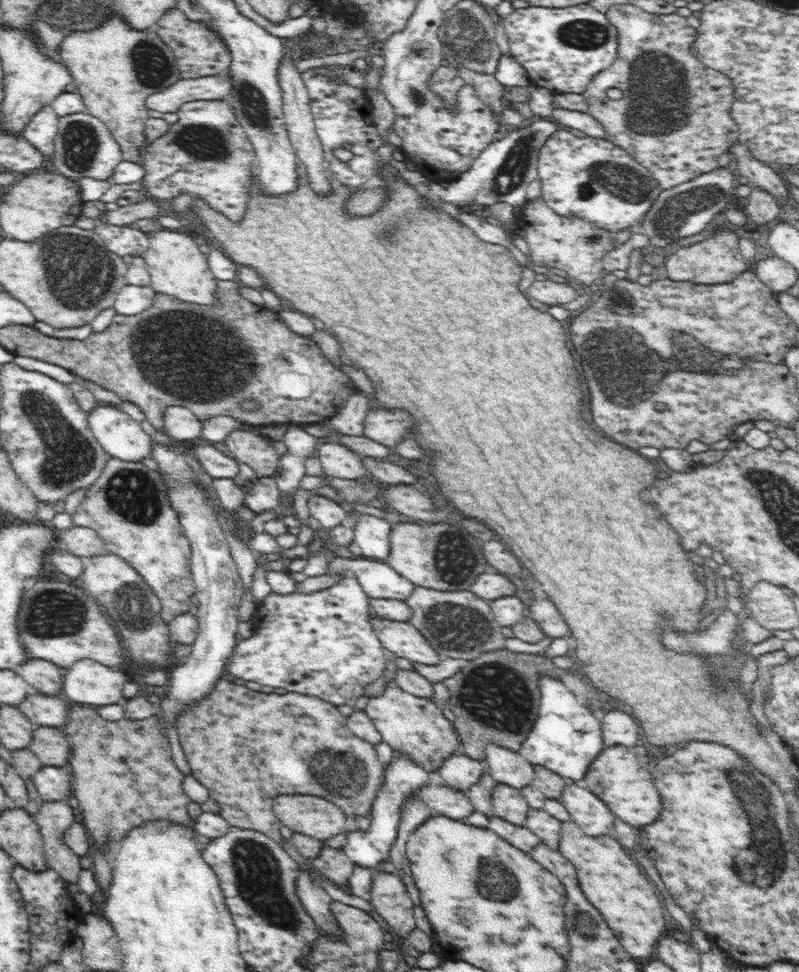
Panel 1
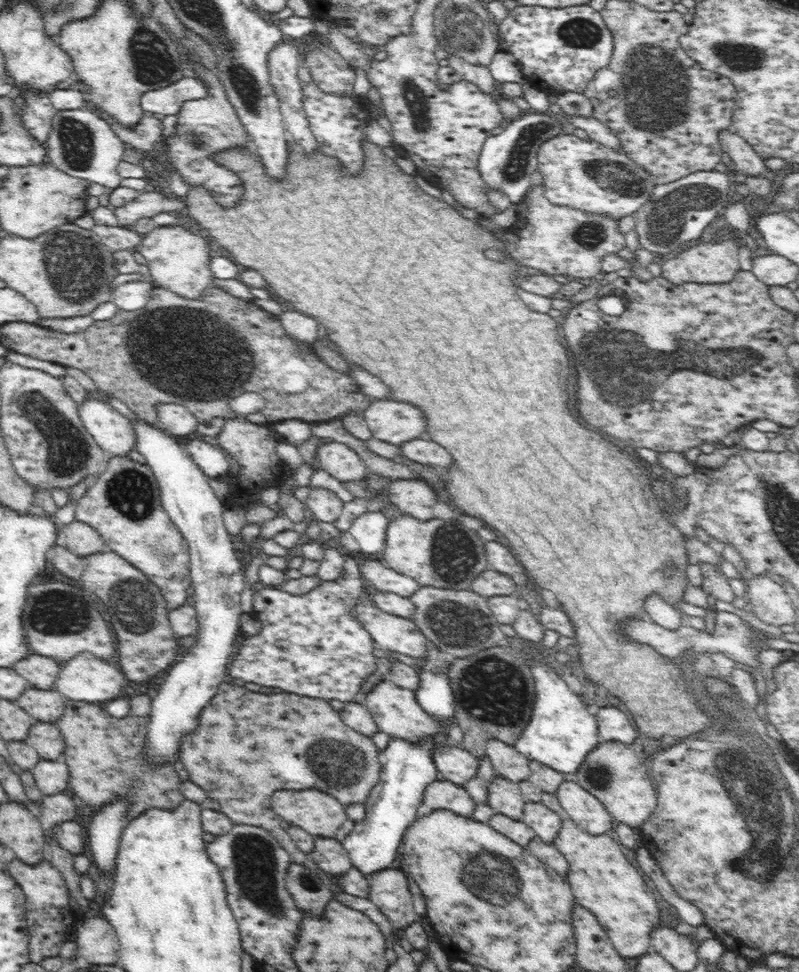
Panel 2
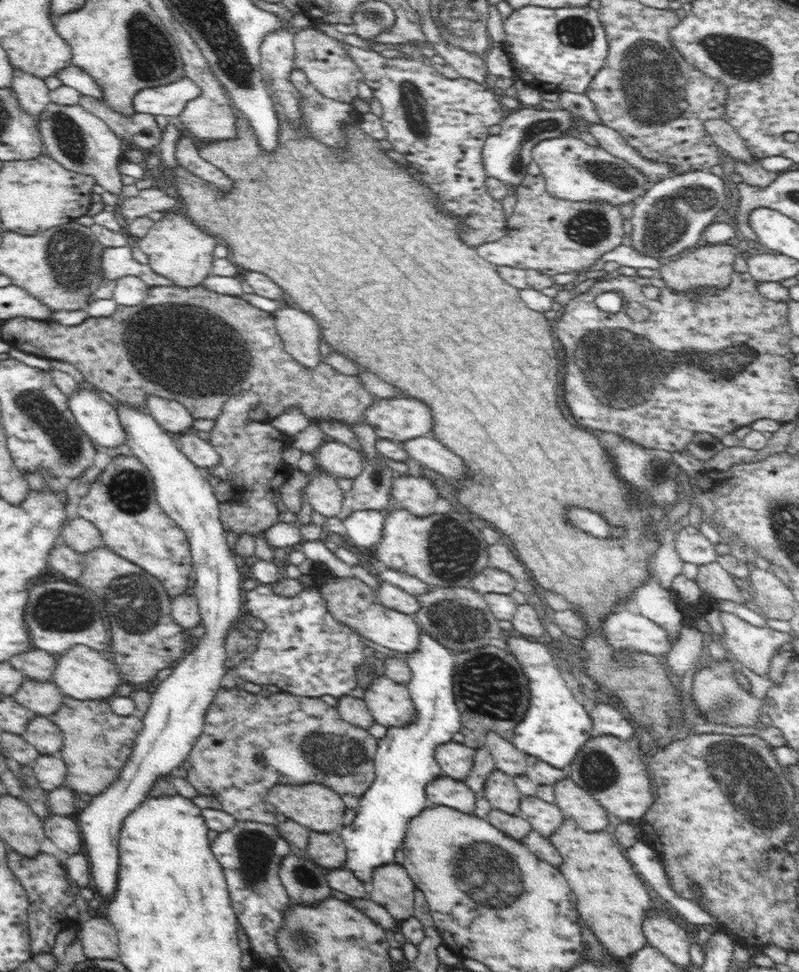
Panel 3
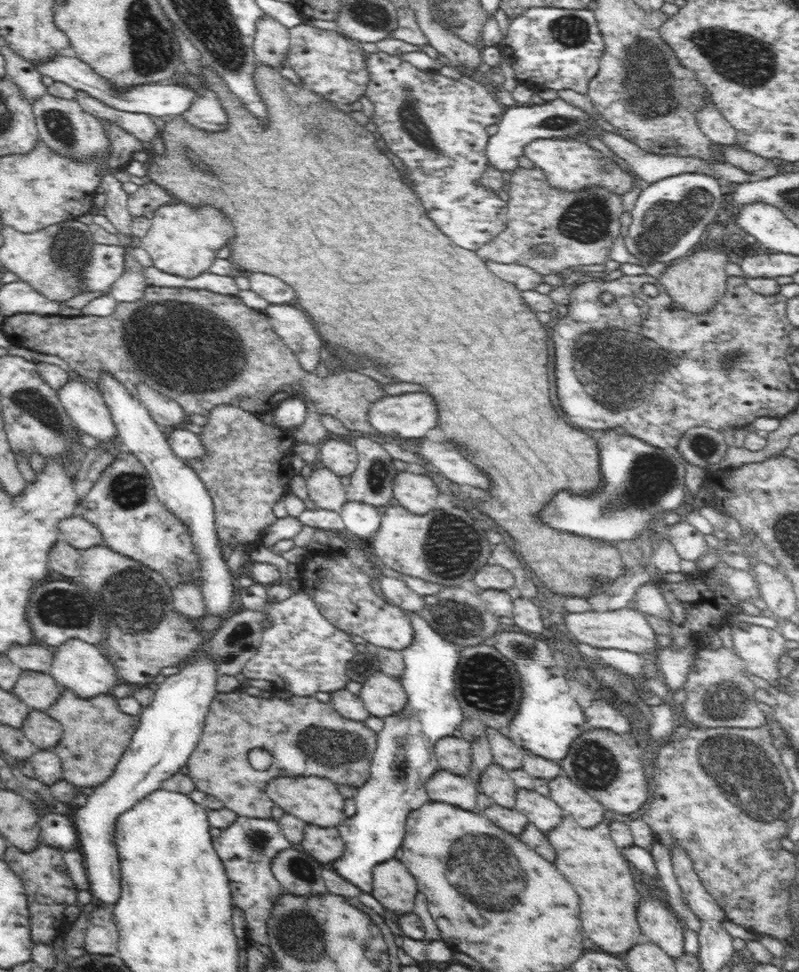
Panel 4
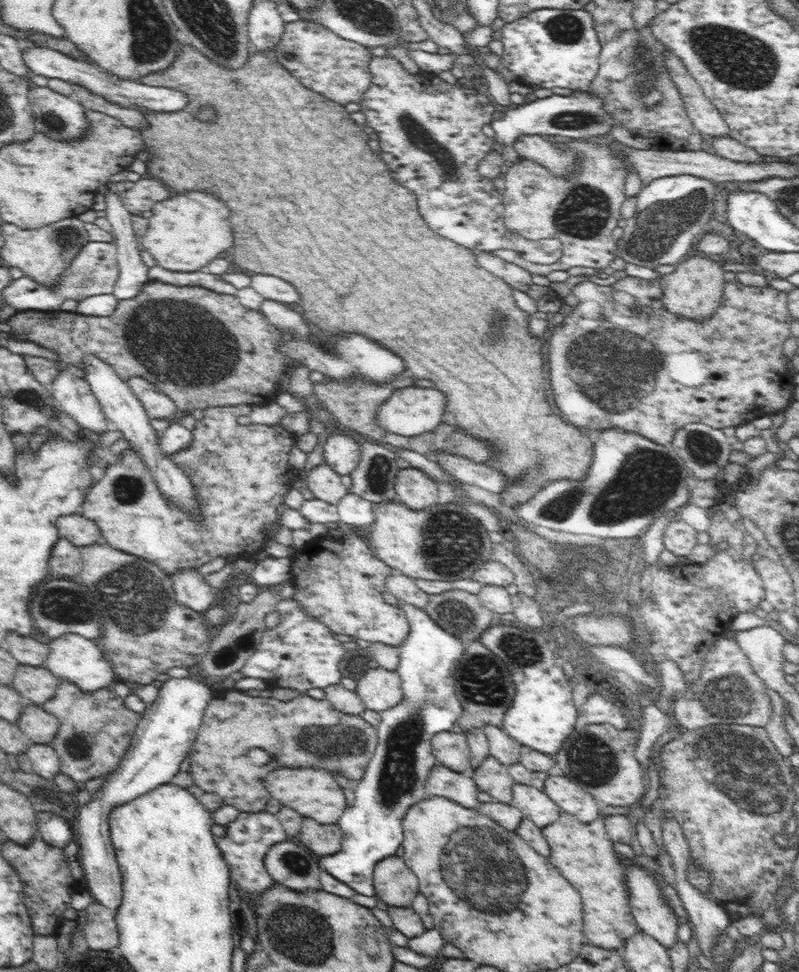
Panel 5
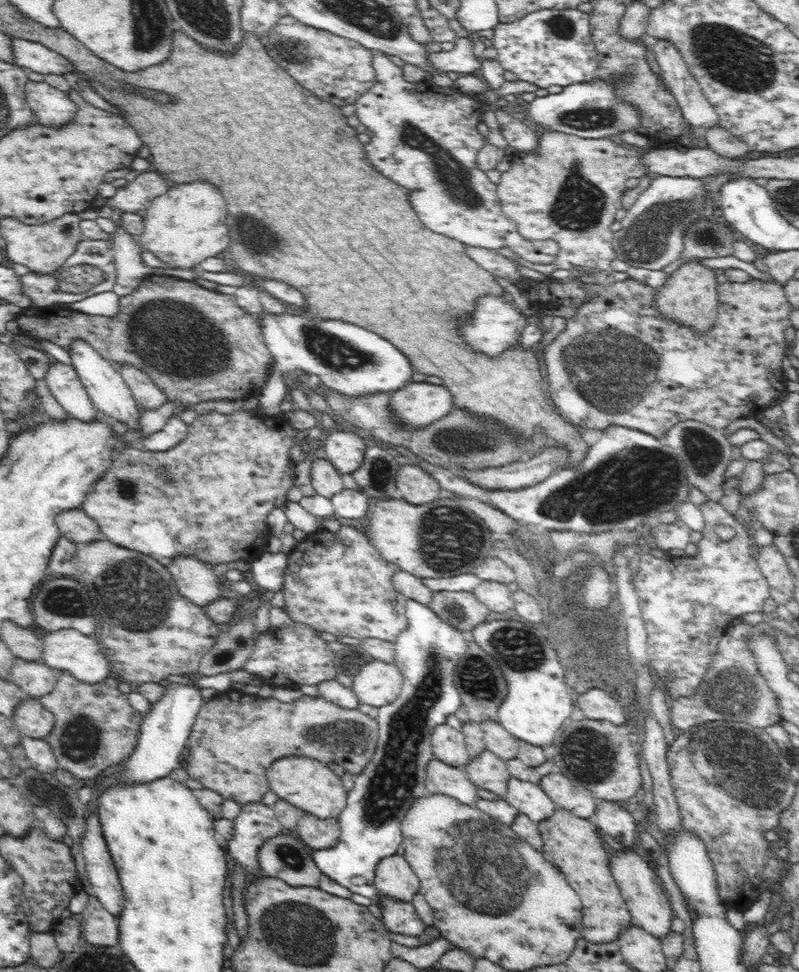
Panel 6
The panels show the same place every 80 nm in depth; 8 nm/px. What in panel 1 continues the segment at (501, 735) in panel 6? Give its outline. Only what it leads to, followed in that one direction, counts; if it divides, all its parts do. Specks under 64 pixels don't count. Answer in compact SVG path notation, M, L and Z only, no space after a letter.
M488 744L485 755L486 767L497 783L508 784L509 787L518 790L533 784L535 777L533 764L519 752L504 748L502 745Z

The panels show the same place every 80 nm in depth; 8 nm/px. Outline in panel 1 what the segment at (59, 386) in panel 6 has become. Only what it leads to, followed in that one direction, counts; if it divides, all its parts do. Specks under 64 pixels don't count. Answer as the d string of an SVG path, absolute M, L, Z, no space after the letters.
M117 406L94 407L88 413L88 425L101 447L112 457L128 462L150 460L153 440Z

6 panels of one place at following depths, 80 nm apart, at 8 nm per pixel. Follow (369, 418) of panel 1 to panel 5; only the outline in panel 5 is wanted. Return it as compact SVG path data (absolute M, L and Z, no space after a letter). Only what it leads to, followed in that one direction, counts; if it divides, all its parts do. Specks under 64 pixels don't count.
M411 386L408 388L400 388L380 405L377 415L377 425L388 433L398 433L406 437L419 436L429 433L442 424L442 416L446 410L446 398L434 386L429 388L417 388Z

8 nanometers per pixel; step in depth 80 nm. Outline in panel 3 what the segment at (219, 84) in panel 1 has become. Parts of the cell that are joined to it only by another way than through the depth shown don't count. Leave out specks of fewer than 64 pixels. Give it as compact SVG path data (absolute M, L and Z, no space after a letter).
M185 77L170 84L139 90L132 99L132 108L136 113L176 119L200 91L195 82Z

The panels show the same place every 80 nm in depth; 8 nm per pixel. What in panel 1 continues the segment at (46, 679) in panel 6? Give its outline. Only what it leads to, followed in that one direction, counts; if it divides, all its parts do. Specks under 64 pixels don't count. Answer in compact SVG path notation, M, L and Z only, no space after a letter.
M32 691L18 704L18 707L35 727L62 728L69 713L66 700L63 696L46 695Z

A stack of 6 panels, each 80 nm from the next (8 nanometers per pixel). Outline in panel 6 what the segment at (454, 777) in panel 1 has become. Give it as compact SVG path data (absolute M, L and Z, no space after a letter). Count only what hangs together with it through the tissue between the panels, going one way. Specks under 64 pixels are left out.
M447 723L434 727L431 745L434 758L450 766L464 768L470 760L464 731L458 731Z

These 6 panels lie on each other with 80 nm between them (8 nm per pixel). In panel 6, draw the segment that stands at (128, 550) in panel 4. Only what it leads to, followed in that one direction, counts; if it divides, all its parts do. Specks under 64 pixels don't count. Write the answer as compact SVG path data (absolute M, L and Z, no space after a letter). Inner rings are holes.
M256 399L244 401L239 412L232 415L224 415L218 412L199 414L197 419L191 426L188 426L188 434L184 440L181 440L174 448L164 452L146 451L143 448L125 447L118 451L118 457L113 461L109 470L100 480L94 484L94 490L86 496L84 503L80 506L84 512L96 521L100 526L101 534L104 534L110 542L128 548L130 550L138 550L142 554L148 555L158 563L167 567L172 559L178 555L194 555L198 559L217 565L220 563L234 562L236 560L250 560L251 554L267 544L267 539L270 537L268 523L266 518L274 508L282 507L282 500L286 500L286 490L293 485L292 464L290 464L290 450L296 446L292 444L292 440L296 442L296 434L298 431L287 422L287 419L279 413L277 416L268 416L259 418L252 414L252 411L258 406ZM286 440L286 446L270 446L266 442L282 442Z

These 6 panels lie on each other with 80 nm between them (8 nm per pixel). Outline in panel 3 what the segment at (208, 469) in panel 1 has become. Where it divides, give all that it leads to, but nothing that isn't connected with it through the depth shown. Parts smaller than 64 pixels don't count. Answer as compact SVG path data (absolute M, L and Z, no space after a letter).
M178 433L176 437L178 448L201 469L215 467L220 455L211 444L193 433Z

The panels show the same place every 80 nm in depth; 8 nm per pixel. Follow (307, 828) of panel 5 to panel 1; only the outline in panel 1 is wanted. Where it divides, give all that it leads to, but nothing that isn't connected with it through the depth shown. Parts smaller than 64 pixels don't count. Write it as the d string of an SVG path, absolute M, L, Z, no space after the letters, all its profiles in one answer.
M322 846L320 856L312 860L314 868L329 879L336 886L346 884L353 874L355 864L348 858L344 850L334 850L330 846Z

